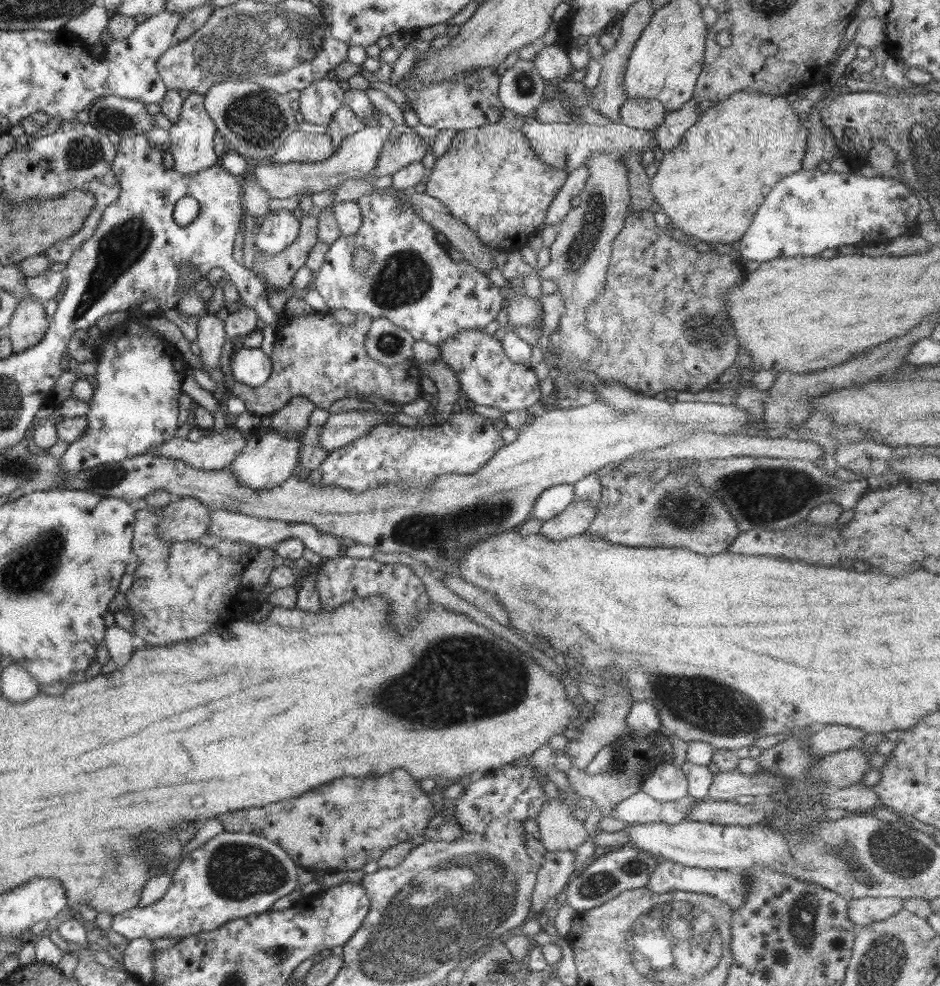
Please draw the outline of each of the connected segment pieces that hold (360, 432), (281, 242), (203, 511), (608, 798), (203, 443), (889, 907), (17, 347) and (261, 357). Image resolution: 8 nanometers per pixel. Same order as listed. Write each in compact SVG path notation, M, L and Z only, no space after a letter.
M344 411L331 414L321 428L320 446L329 453L366 436L374 426L382 422L384 422L383 415L378 411Z
M276 210L273 214L265 216L262 220L262 226L259 232L254 236L257 250L266 256L276 256L280 252L284 252L290 244L293 244L299 235L301 222L298 221L296 216L286 210Z
M180 497L162 508L157 533L166 542L196 541L209 534L209 508L194 497Z
M573 764L566 772L567 779L578 798L589 797L600 809L602 817L610 817L612 809L641 790L643 780L629 777L626 773L612 768L597 775L590 775Z
M234 427L226 428L223 433L215 434L209 437L204 435L198 442L194 443L188 438L172 438L168 442L151 448L149 452L151 455L159 457L170 458L170 460L182 460L186 466L190 468L202 469L202 470L220 470L227 468L234 458L236 458L247 443L247 436L238 431Z
M864 897L849 899L849 919L857 926L868 926L869 924L886 920L903 909L902 898L886 897Z
M35 297L18 300L8 328L13 352L22 352L38 344L46 335L50 318L44 311L44 303Z
M241 347L231 355L231 381L261 388L272 374L271 357L260 347Z

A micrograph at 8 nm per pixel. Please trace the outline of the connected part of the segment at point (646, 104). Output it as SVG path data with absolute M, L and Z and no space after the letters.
M627 98L620 110L622 124L651 131L663 123L667 111L659 100L635 98Z

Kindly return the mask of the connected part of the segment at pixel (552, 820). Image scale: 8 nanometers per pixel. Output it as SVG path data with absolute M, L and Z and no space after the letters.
M548 798L535 818L544 848L550 852L574 851L590 838L585 824L576 820L573 810L558 799Z

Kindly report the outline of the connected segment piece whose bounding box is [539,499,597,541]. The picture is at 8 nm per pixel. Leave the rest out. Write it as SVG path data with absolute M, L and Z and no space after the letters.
M575 499L560 514L544 521L539 533L553 541L584 534L594 520L596 513L597 506Z

